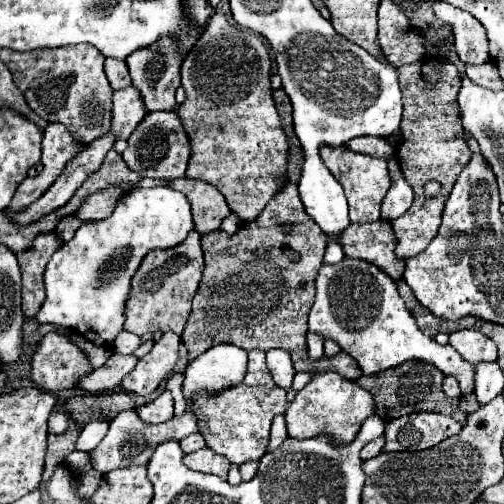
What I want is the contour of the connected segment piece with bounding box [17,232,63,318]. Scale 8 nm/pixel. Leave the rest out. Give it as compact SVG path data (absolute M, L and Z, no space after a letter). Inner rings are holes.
M45 232L35 236L31 246L17 254L21 276L23 276L23 312L27 318L37 316L37 308L45 302L45 286L43 272L53 252L63 244L63 240L55 232Z

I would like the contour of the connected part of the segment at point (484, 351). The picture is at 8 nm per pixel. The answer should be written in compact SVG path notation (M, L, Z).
M457 330L453 336L449 336L449 344L471 364L497 360L495 342L477 330Z

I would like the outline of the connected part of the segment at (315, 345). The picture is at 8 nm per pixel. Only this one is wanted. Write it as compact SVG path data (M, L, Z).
M307 334L307 346L309 346L309 356L313 356L313 360L319 360L323 356L323 338L321 334Z

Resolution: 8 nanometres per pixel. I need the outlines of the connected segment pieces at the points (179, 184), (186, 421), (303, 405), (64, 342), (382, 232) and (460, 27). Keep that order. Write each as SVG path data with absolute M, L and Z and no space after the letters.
M144 178L141 179L138 187L148 188L155 186L169 186L181 194L185 194L185 198L189 200L189 204L193 206L193 220L195 220L195 230L203 236L209 234L213 230L219 230L223 218L227 218L231 214L223 194L203 182L203 180L191 180L191 178L177 178L177 180L164 180Z
M125 410L111 422L109 432L99 442L99 446L91 450L91 464L101 474L117 470L117 468L127 468L133 464L147 464L157 444L161 444L163 440L181 440L195 432L199 432L199 424L191 410L185 410L183 416L173 416L169 422L163 422L163 424L147 424L139 420L137 410Z
M323 372L323 374L313 374L309 384L295 396L295 400L289 404L285 412L285 420L291 438L303 440L303 438L327 434L335 442L345 444L357 436L363 420L367 420L373 412L375 412L373 396L367 390L357 386L353 380L339 376L337 372Z
M45 334L33 354L31 380L47 392L75 388L87 372L93 372L93 368L85 352L65 334Z
M377 220L369 224L351 224L341 234L341 246L349 258L367 260L387 272L393 280L403 276L405 260L393 254L395 236L389 222Z
M433 2L433 12L437 18L445 20L453 28L455 50L465 64L483 64L489 60L489 44L483 24L469 12L463 12L447 2Z

